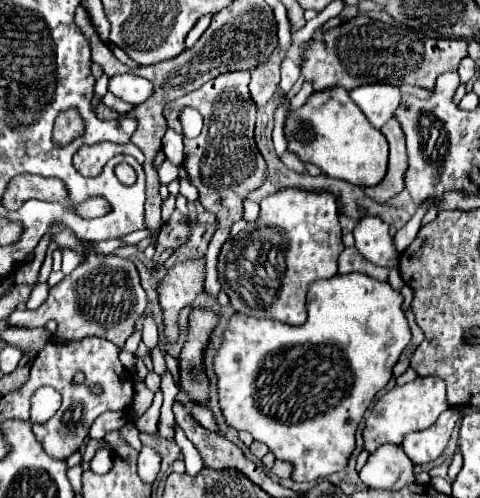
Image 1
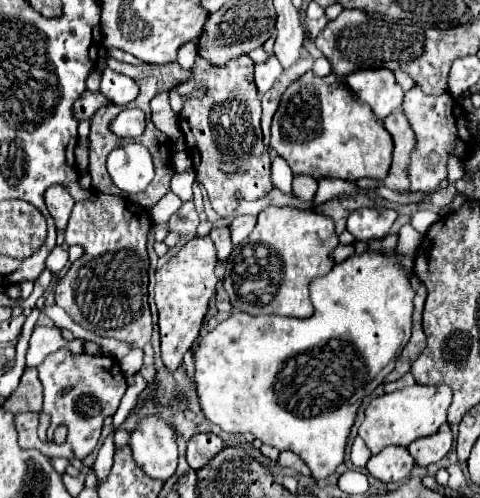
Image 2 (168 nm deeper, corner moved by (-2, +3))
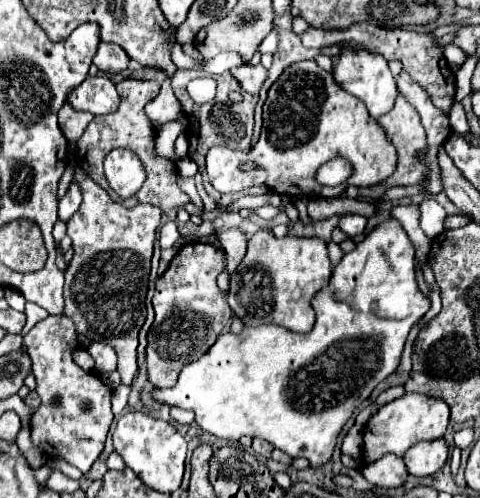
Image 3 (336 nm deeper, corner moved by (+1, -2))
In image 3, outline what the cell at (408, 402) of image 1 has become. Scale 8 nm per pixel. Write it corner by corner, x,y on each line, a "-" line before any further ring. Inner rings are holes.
407,393
383,407
377,409
377,413
369,419
363,431
363,461
373,463
381,459
385,453
395,453
397,457
403,457
403,453
421,443
421,441
433,441
445,435
449,423
449,405
439,397
429,395
417,395

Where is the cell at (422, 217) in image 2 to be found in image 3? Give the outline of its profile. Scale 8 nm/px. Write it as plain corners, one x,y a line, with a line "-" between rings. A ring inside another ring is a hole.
357,213
343,215
343,217
341,217
341,221
339,221
339,229
341,229
347,237
361,235
361,233
365,231
365,225
367,225
367,217
357,215

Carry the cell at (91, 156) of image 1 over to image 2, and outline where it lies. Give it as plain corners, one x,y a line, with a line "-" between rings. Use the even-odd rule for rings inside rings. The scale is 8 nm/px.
80,140
76,146
76,166
80,174
88,172
88,140

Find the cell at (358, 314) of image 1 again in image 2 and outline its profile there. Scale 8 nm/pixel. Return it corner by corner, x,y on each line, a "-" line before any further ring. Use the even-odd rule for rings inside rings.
366,250
364,254
352,254
348,260
336,264
326,276
312,280
310,284
310,300
314,304
314,316
300,320
300,318
284,318
284,316
250,316
244,312
234,310
232,316
224,322
220,322
214,330
204,332
196,352
194,352
194,366
196,366
196,382
198,382
198,398
200,398
200,408
204,412
204,416
212,422
218,424
224,432
230,434
254,434
258,440
262,440
264,444
270,444
278,450
290,450
294,454
298,454
312,470
312,476
316,480
330,476
344,458
344,450
348,444
348,434
350,428
354,424
356,412
364,400
364,396
368,396
378,384
382,384
384,376
394,368
396,358
400,356
400,352
404,350
404,346
410,340
410,330
412,330
412,310
414,310
414,288
410,286
408,280
408,272
412,272
414,268
414,258
412,256
402,256
402,258
394,258
394,256
386,256
382,252
372,252

